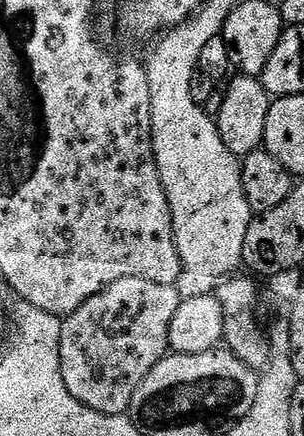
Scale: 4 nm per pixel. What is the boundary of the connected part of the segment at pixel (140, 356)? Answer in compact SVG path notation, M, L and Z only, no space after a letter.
M140 277L117 279L77 311L62 318L61 375L69 395L93 411L124 416L137 387L169 353L169 323L177 315L181 294L175 285L153 283Z

